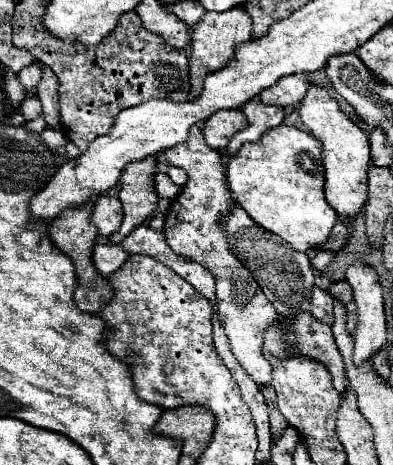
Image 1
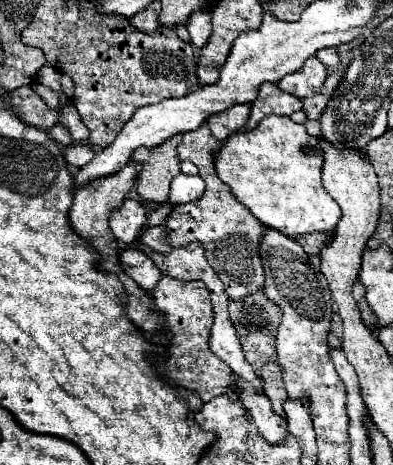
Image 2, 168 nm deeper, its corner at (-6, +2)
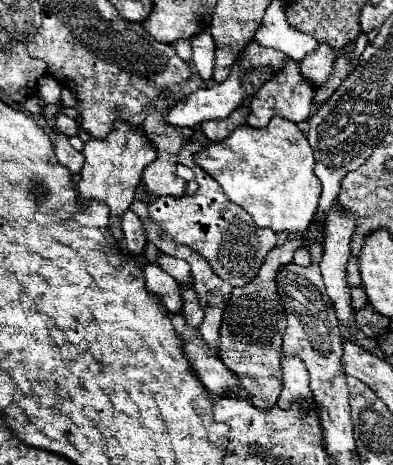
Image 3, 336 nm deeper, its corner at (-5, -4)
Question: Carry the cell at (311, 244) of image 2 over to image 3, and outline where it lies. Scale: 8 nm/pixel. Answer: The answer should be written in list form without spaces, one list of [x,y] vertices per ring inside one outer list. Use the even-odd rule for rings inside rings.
[[[303,238],[285,240],[281,246],[275,246],[267,254],[259,274],[249,284],[241,288],[233,288],[231,300],[223,312],[219,358],[239,378],[239,384],[241,388],[245,388],[247,396],[251,398],[251,404],[255,404],[255,408],[261,410],[271,408],[279,400],[279,392],[281,392],[279,358],[281,358],[281,344],[283,344],[283,332],[287,320],[277,294],[275,278],[279,268],[289,264],[293,260],[293,252],[301,246],[305,246]]]

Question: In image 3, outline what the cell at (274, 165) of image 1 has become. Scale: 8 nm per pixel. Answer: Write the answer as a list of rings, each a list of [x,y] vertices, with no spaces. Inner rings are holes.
[[[273,118],[265,128],[239,126],[221,142],[209,142],[193,160],[219,182],[231,202],[245,208],[259,228],[305,234],[317,212],[321,182],[313,174],[311,146],[295,122]]]

